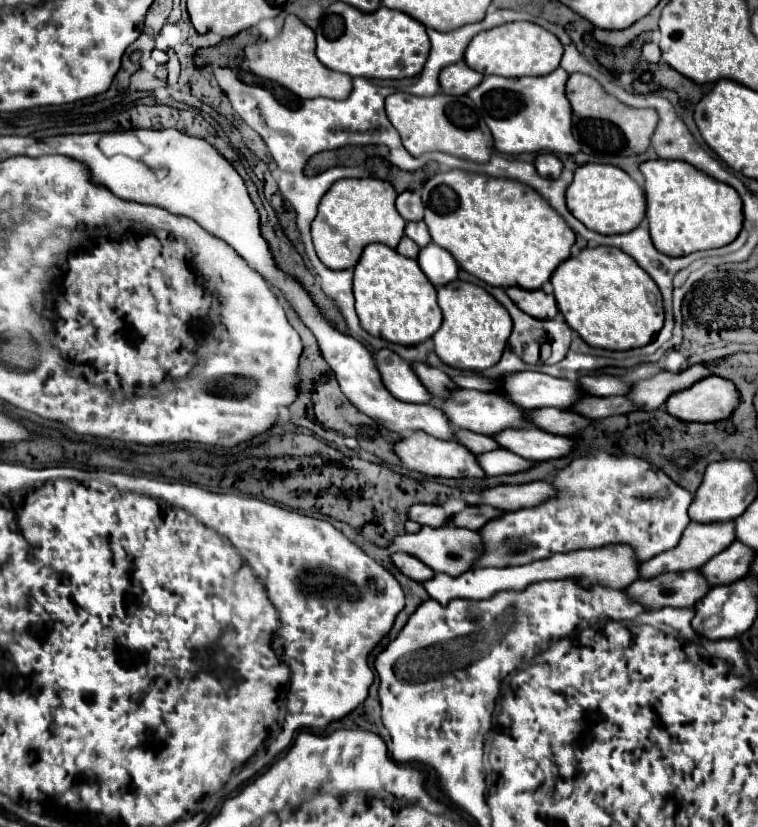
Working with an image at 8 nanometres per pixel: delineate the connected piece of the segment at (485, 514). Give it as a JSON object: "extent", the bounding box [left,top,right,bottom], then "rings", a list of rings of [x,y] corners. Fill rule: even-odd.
{"extent":[451,504,503,530],"rings":[[[485,504],[467,506],[463,512],[459,512],[451,518],[451,524],[463,526],[463,528],[469,528],[469,530],[481,530],[487,522],[491,522],[499,514],[503,514],[503,510],[493,508],[493,506],[485,506]]]}

